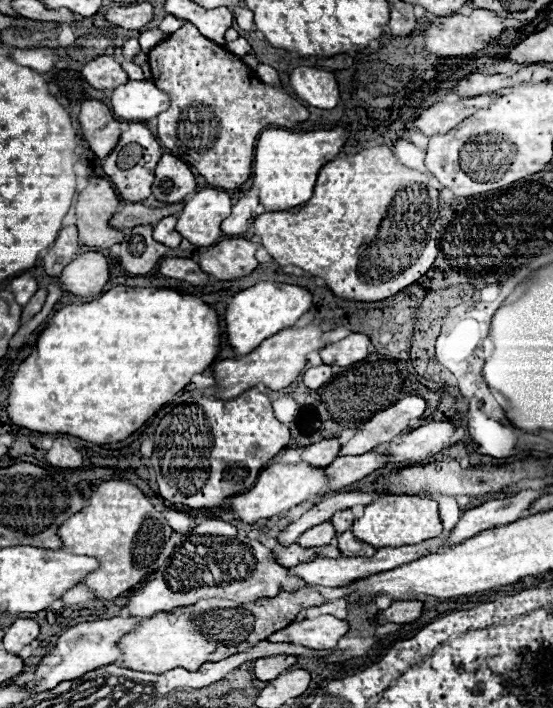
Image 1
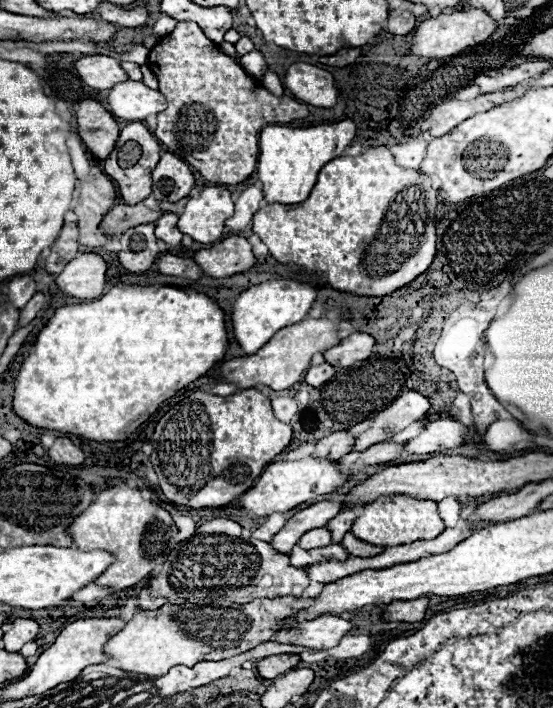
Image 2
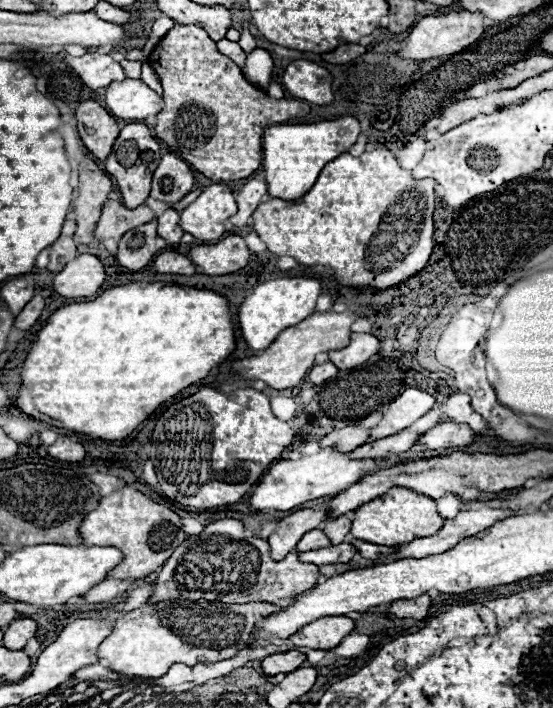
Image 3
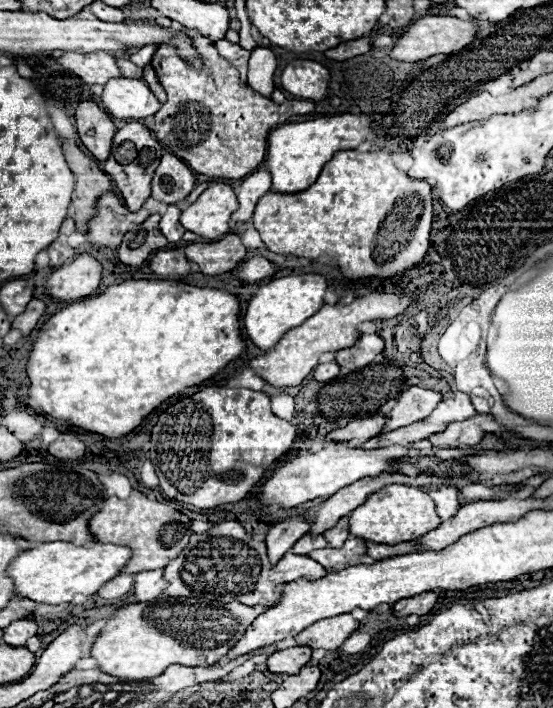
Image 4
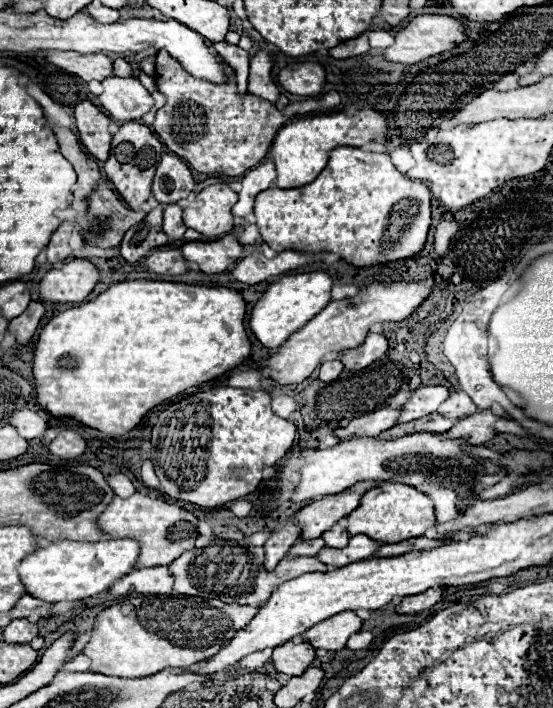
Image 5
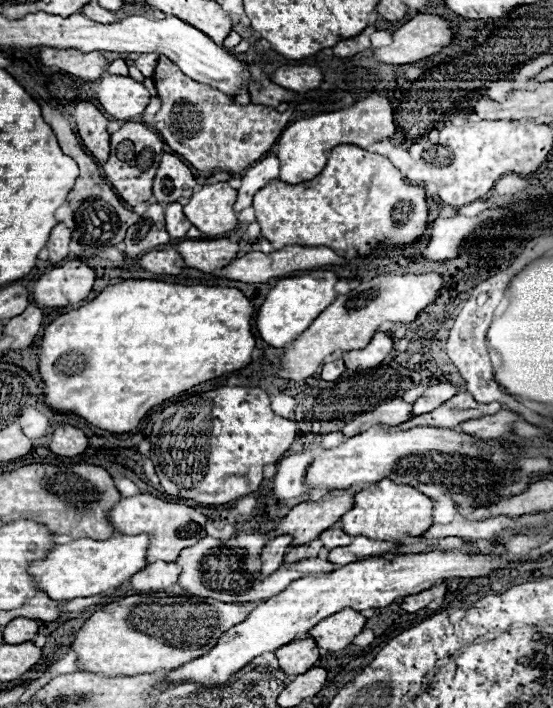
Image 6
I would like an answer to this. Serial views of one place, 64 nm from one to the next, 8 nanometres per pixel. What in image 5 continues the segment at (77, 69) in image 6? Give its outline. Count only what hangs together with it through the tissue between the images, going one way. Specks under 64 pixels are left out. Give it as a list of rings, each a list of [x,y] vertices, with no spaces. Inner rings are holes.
[[[48,52],[48,64],[64,68],[70,74],[80,76],[82,80],[98,80],[112,76],[112,60],[104,54],[78,54],[78,52]]]

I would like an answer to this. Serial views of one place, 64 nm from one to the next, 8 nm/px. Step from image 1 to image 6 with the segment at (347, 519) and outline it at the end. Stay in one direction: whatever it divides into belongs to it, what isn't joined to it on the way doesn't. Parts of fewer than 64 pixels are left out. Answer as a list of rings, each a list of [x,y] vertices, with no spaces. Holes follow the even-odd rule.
[[[330,528],[328,532],[322,532],[322,534],[320,534],[320,540],[322,540],[322,544],[324,544],[326,550],[352,544],[352,536],[348,536],[348,534],[342,532],[342,530],[332,530],[332,528]]]

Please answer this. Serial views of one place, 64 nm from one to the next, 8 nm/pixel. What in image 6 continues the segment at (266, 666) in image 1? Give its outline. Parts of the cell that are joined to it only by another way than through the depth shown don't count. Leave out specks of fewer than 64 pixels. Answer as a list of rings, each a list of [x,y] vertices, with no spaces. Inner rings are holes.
[[[304,638],[304,640],[294,640],[290,644],[286,644],[284,648],[276,650],[280,668],[286,674],[304,674],[308,668],[312,668],[318,660],[320,660],[320,652],[318,646],[312,638]]]

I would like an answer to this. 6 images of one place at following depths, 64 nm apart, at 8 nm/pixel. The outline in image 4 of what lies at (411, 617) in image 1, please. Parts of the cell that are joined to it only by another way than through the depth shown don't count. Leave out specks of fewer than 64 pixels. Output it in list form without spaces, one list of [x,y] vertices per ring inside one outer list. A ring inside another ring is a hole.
[[[422,592],[420,596],[412,596],[412,598],[404,598],[400,602],[394,604],[394,616],[410,616],[410,614],[428,614],[432,610],[432,606],[436,604],[438,596],[436,592]]]

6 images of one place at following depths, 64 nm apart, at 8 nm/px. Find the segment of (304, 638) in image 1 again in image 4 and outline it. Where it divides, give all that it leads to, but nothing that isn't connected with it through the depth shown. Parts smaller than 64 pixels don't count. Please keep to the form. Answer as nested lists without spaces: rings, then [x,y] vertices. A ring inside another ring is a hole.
[[[350,614],[344,616],[334,616],[328,620],[318,620],[316,624],[308,626],[304,632],[296,636],[296,644],[304,644],[310,648],[324,648],[328,652],[338,650],[344,640],[356,632],[360,622],[352,618]]]

